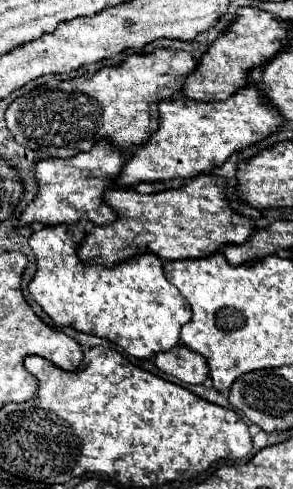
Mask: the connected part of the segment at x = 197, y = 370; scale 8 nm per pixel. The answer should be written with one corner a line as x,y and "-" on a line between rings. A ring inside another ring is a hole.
177,344
169,352
157,354
155,366
185,384
203,384
209,376
207,360
201,354
189,350
185,344

